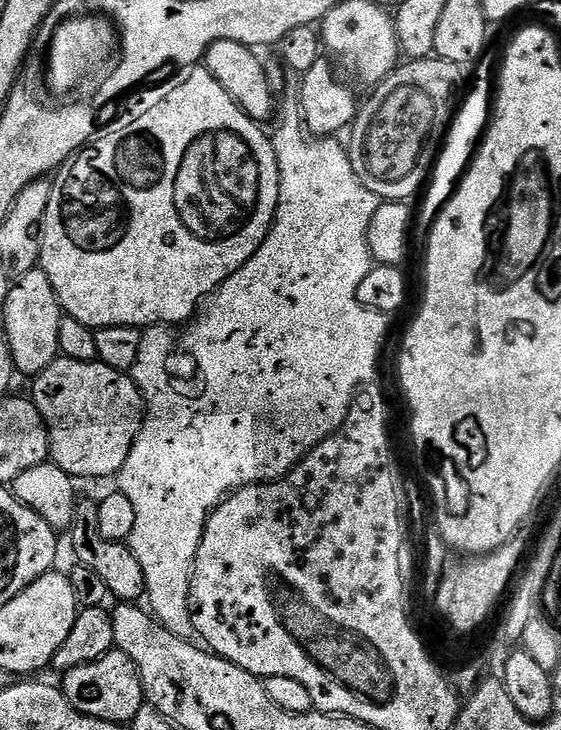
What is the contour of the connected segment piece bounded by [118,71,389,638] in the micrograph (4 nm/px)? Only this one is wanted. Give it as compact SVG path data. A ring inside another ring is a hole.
M285 71L284 89L278 92L278 120L280 116L281 124L277 126L276 133L271 133L270 139L272 149L278 162L280 171L280 193L278 194L278 206L276 216L272 219L272 228L266 234L262 246L247 260L238 271L230 274L220 283L219 288L213 291L206 307L187 325L184 332L183 351L191 357L199 369L204 371L204 377L209 380L207 393L202 401L180 401L172 388L169 387L168 379L165 377L165 365L174 355L172 349L171 327L157 326L146 328L142 332L142 346L138 350L138 362L134 362L131 370L131 377L140 387L140 393L144 399L145 413L142 426L138 430L138 438L134 438L134 446L130 446L130 454L126 454L126 462L122 462L122 470L118 474L118 490L130 498L130 503L134 505L134 530L130 534L127 546L138 558L138 566L142 566L144 575L144 596L148 600L147 607L151 615L156 617L158 623L169 628L175 636L185 638L193 635L192 615L190 614L190 586L192 585L192 567L198 554L198 546L202 542L204 527L208 521L208 516L221 504L226 497L232 495L240 488L245 488L251 484L267 484L269 480L281 480L301 458L305 456L314 446L318 446L326 438L330 438L342 426L346 414L352 405L352 399L361 387L373 379L376 372L376 363L380 360L380 347L384 344L384 335L388 332L389 317L383 312L375 312L362 302L358 302L356 291L362 278L370 274L374 266L372 251L368 245L368 227L370 218L379 210L381 201L354 174L354 166L348 157L348 149L343 143L339 144L336 138L321 138L312 135L304 123L304 111L300 101L300 81L301 73Z

